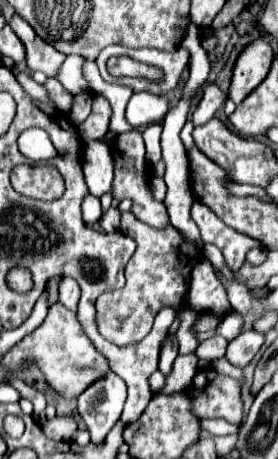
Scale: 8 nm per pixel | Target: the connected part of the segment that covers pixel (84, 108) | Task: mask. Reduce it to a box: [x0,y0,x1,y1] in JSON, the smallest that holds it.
[69,92,91,126]

